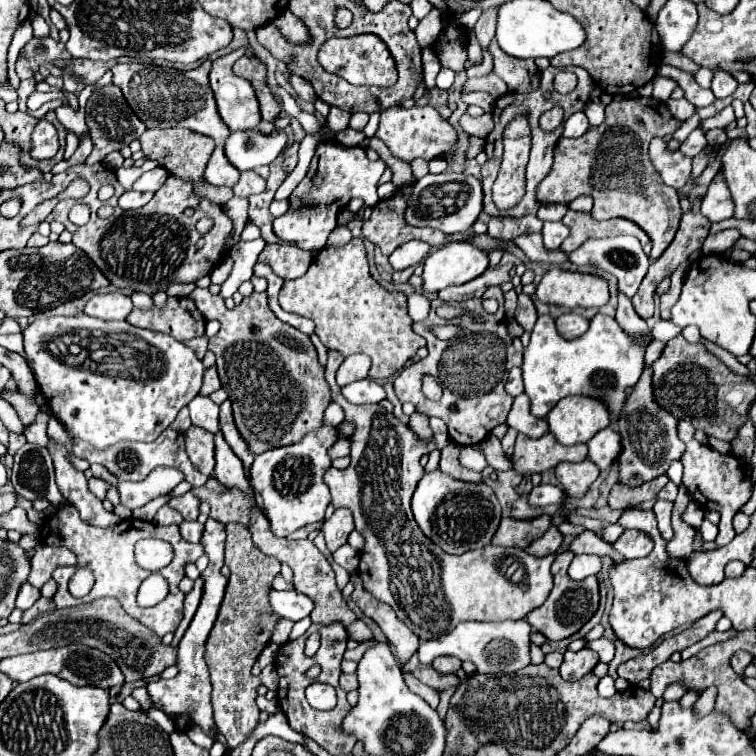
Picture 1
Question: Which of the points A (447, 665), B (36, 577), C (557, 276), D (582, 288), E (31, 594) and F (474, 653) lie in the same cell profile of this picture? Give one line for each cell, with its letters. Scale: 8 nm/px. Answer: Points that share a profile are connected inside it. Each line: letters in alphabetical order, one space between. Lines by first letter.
A
B
C D
E
F

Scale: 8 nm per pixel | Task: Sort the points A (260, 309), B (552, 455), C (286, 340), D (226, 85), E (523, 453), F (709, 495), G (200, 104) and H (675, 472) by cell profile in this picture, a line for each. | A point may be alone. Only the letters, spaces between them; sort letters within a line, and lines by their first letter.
A C
B E
D
F
G
H

